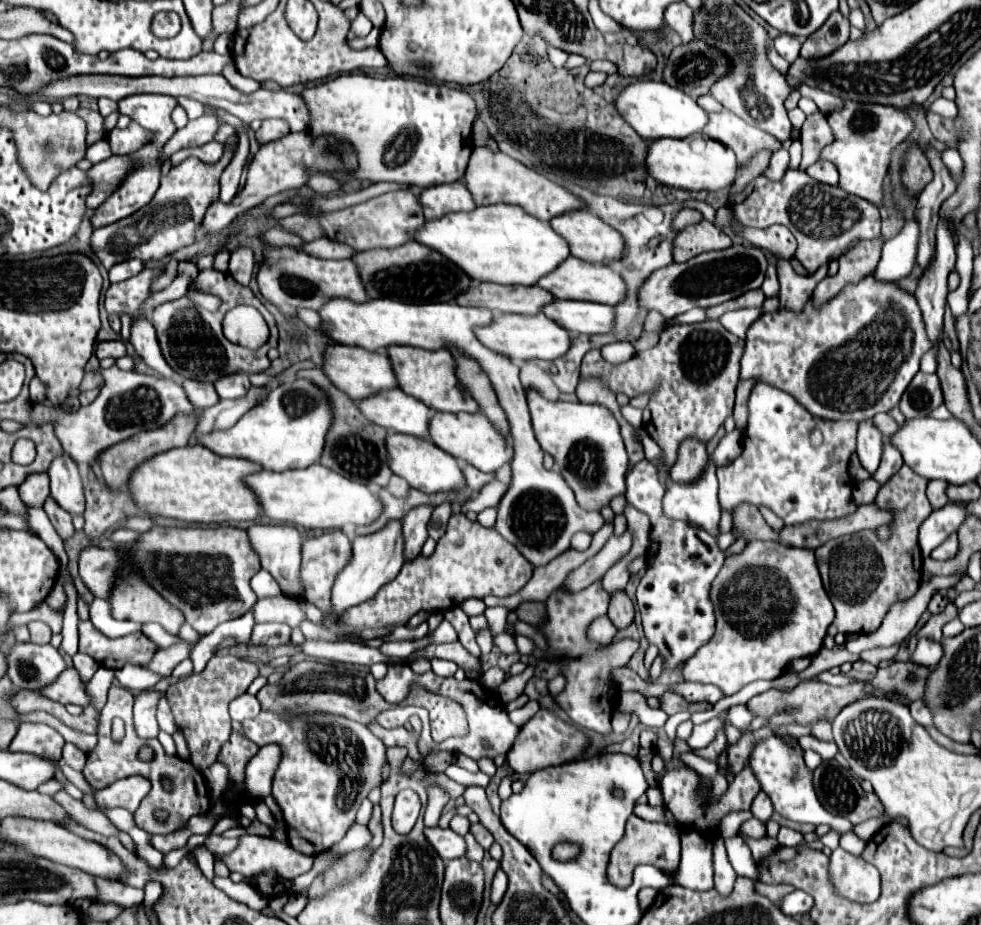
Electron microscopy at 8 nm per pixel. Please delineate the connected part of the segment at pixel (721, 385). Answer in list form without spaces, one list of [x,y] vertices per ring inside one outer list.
[[[717,320],[673,324],[661,332],[659,342],[653,348],[637,352],[623,364],[609,364],[603,360],[601,350],[589,350],[581,364],[581,376],[601,376],[605,384],[609,382],[613,392],[623,392],[629,398],[647,392],[649,384],[657,384],[657,392],[643,410],[643,426],[663,448],[667,466],[673,466],[679,442],[685,436],[693,434],[707,442],[731,414],[743,346],[745,344],[731,332],[725,332]]]

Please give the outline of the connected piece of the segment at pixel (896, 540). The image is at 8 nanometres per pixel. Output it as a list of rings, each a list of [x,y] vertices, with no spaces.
[[[903,464],[899,468],[899,472],[893,474],[883,484],[883,488],[879,490],[879,494],[875,498],[877,504],[881,504],[885,508],[893,508],[897,512],[895,522],[891,524],[893,532],[891,532],[889,544],[881,544],[877,540],[877,536],[873,536],[871,530],[865,530],[865,532],[855,532],[855,534],[849,534],[849,536],[841,536],[837,540],[829,540],[827,544],[823,544],[821,548],[815,550],[815,558],[817,558],[821,578],[823,578],[825,592],[829,594],[829,598],[831,598],[835,610],[837,610],[837,616],[835,616],[833,624],[829,626],[831,636],[835,636],[839,632],[841,634],[871,634],[871,632],[875,632],[881,626],[885,614],[889,612],[889,608],[893,604],[911,598],[919,590],[923,558],[921,558],[921,548],[919,548],[919,542],[917,542],[917,530],[919,530],[921,522],[933,512],[933,508],[931,508],[931,504],[925,496],[925,486],[927,484],[929,484],[929,480],[925,480],[923,476],[917,476],[907,464]]]

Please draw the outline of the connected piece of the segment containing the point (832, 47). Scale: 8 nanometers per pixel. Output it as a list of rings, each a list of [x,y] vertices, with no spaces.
[[[833,12],[829,20],[813,32],[801,46],[801,56],[805,60],[819,60],[841,48],[849,40],[849,20],[843,18],[839,12]]]

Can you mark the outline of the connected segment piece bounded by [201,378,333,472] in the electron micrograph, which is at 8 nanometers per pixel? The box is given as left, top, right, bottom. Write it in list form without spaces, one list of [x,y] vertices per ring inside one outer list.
[[[297,378],[273,388],[267,400],[239,418],[239,422],[227,430],[217,430],[213,436],[205,436],[201,442],[219,456],[247,458],[261,464],[267,470],[293,470],[307,468],[319,462],[327,444],[327,432],[333,426],[333,406],[327,392],[311,380]]]

